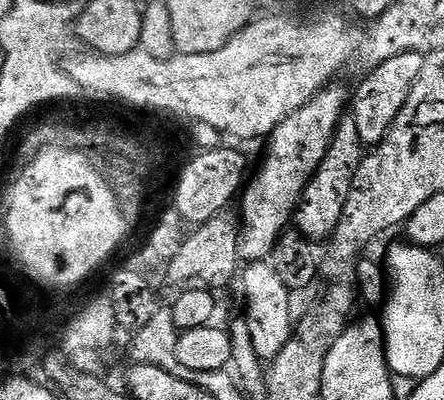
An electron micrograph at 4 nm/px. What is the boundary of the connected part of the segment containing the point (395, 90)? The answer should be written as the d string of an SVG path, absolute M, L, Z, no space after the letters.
M417 50L397 54L373 67L371 74L352 90L352 113L363 147L376 147L386 139L388 128L400 116L400 108L404 108L425 63L425 57Z

